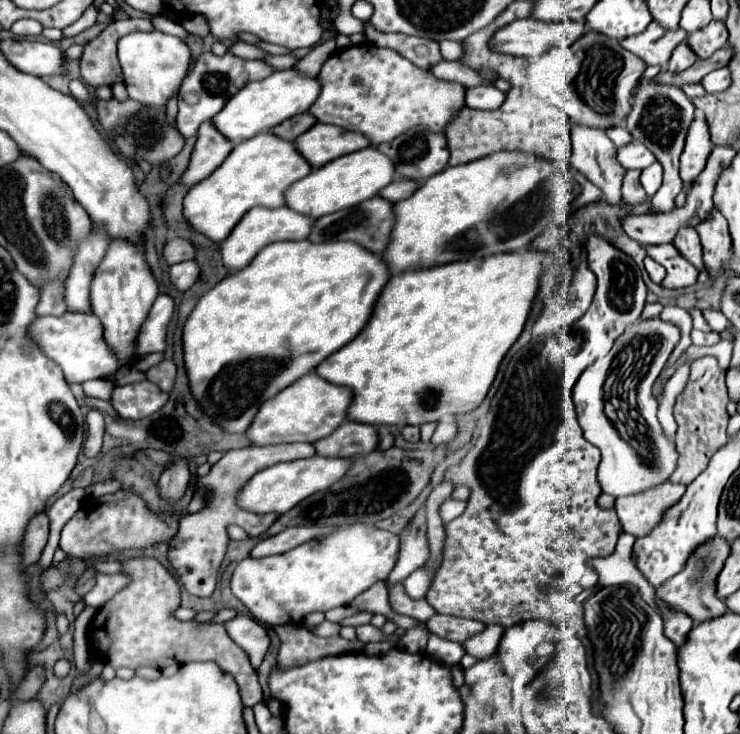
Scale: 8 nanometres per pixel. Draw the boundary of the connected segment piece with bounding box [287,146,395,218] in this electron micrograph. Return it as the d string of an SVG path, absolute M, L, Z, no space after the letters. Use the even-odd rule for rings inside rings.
M369 146L353 154L345 154L343 158L337 158L321 168L315 168L309 176L295 182L287 190L287 206L293 208L295 212L319 218L325 216L327 212L337 212L339 208L349 208L361 204L367 198L377 196L393 180L393 174L395 166L391 164L391 158L387 158L377 148Z

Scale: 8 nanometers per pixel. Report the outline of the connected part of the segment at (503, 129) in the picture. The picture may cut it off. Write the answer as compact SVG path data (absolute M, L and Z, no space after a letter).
M515 2L509 4L505 12L501 12L493 24L489 24L487 28L483 28L483 32L471 34L467 40L463 40L465 44L465 56L463 56L463 64L467 64L469 68L477 70L483 64L495 68L499 72L499 78L509 80L513 86L507 92L507 98L503 102L501 108L497 110L471 110L471 108L463 108L457 112L457 116L447 124L447 140L449 140L449 150L451 150L451 158L449 158L449 166L459 166L459 164L467 164L471 160L479 160L491 152L497 150L527 150L527 152L535 152L537 156L549 158L553 162L565 162L571 158L573 154L571 145L571 120L565 112L557 110L557 106L549 104L549 102L541 102L537 98L533 98L527 92L527 58L521 56L507 56L501 52L491 50L489 40L491 36L501 28L511 24L517 18L529 18L533 10L531 2Z

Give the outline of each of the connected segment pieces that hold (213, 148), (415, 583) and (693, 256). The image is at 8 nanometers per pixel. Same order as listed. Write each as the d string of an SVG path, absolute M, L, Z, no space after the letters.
M211 120L203 122L197 134L197 142L195 142L195 150L191 154L191 162L187 172L181 178L181 184L185 186L193 186L201 180L205 180L215 168L219 168L223 164L223 160L229 156L229 152L233 150L233 142L227 140L223 134L219 134L219 130L213 126Z
M427 566L417 568L415 572L411 572L411 574L405 578L405 582L403 582L405 592L407 592L411 598L415 598L415 600L425 598L427 590L429 590L429 586L431 586L431 582L433 582L433 574L435 574L435 572L433 572L431 568L427 568Z
M681 228L677 232L677 236L673 238L673 246L679 250L679 254L689 260L699 272L703 270L703 260L701 260L701 244L699 244L699 236L695 230L691 228Z

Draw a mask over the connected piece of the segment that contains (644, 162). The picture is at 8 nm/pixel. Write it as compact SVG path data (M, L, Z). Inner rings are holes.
M631 142L629 146L623 146L619 148L619 162L625 166L625 168L647 168L649 164L655 164L657 158L653 152L649 152L647 146L639 144L639 142ZM651 154L651 158L649 158Z

